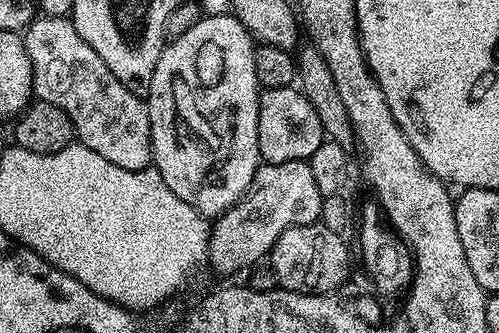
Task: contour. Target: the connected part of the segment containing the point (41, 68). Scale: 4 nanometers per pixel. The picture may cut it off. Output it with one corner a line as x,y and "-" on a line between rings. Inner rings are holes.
37,17
25,29
24,39
33,62
33,95
64,110
73,122
77,141
86,148
100,154
102,148
98,148
98,140
102,140
102,144
110,144
110,132
114,132
114,124
118,124
118,112
126,108
126,104
110,104
110,100
134,100
134,108
126,108
126,116
134,112
134,128
151,128
145,101
116,78
100,54
80,38
69,17
-
110,120
114,120
114,124
110,124
-
98,132
102,132
102,136
98,136

